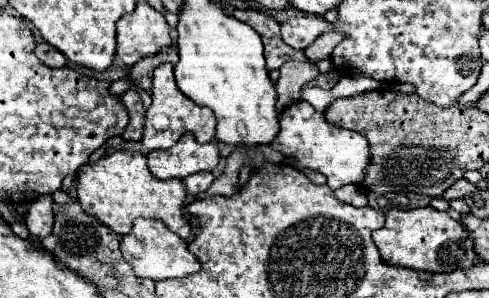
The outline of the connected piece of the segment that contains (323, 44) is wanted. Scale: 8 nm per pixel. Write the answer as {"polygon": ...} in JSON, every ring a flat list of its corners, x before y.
{"polygon":[[327,31,327,33,321,33,319,39,315,39,315,43,311,43,307,49,305,49,305,55,309,61,317,61,317,59,327,59,333,51,333,47,343,41,343,33,341,31]]}

